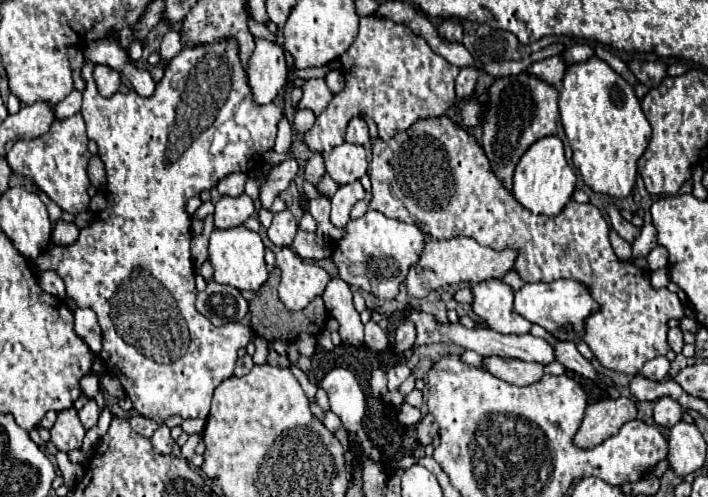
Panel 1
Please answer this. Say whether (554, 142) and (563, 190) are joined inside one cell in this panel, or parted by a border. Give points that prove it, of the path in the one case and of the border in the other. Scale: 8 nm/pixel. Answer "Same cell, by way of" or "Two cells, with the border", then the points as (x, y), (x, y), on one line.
Same cell, by way of (558, 150), (558, 184)

